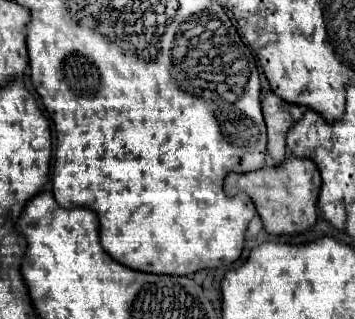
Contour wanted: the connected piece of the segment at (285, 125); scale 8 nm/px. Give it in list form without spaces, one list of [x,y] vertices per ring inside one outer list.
[[[273,92],[263,96],[261,108],[263,108],[263,116],[265,116],[265,124],[267,124],[267,136],[269,136],[267,152],[269,152],[271,164],[279,166],[285,160],[285,136],[291,130],[291,126],[295,126],[303,118],[305,108],[289,104]]]

